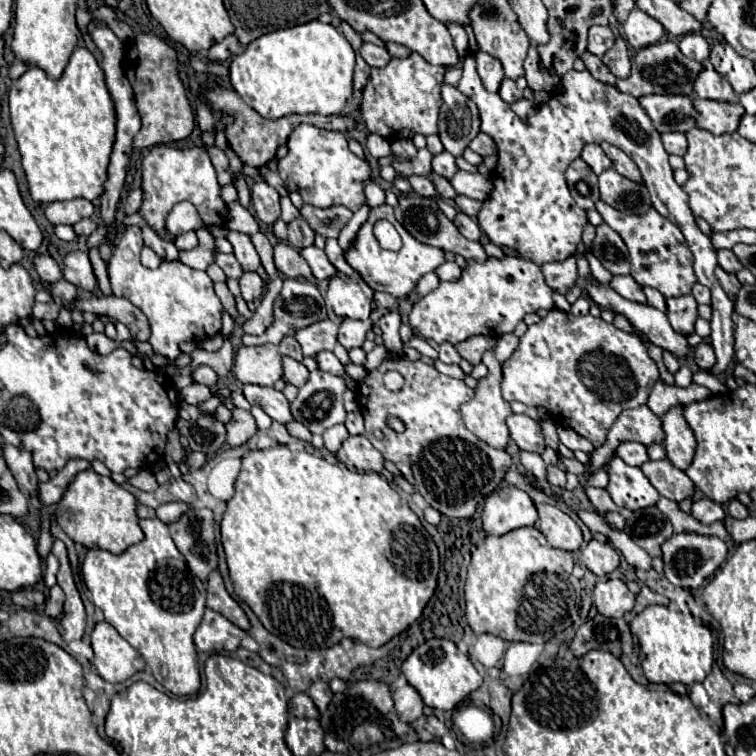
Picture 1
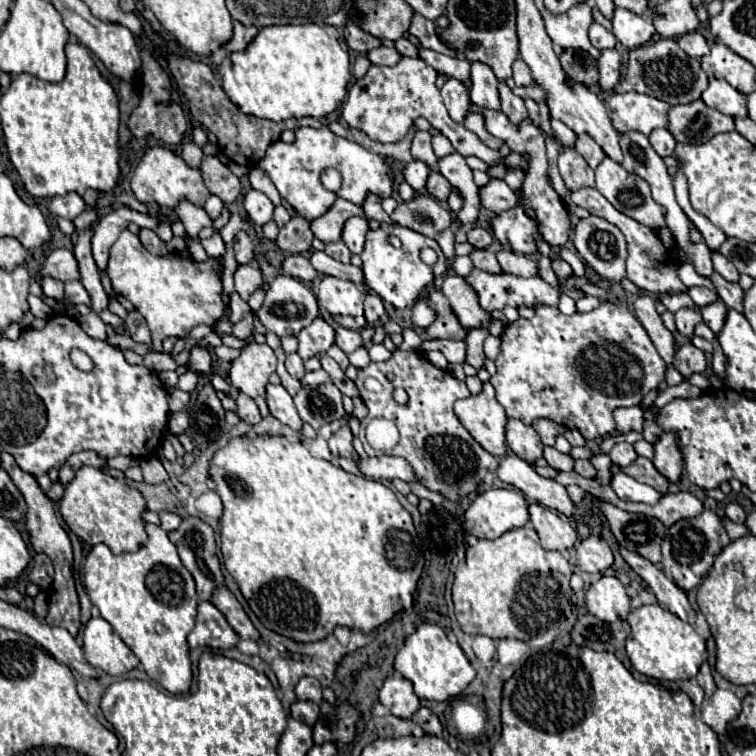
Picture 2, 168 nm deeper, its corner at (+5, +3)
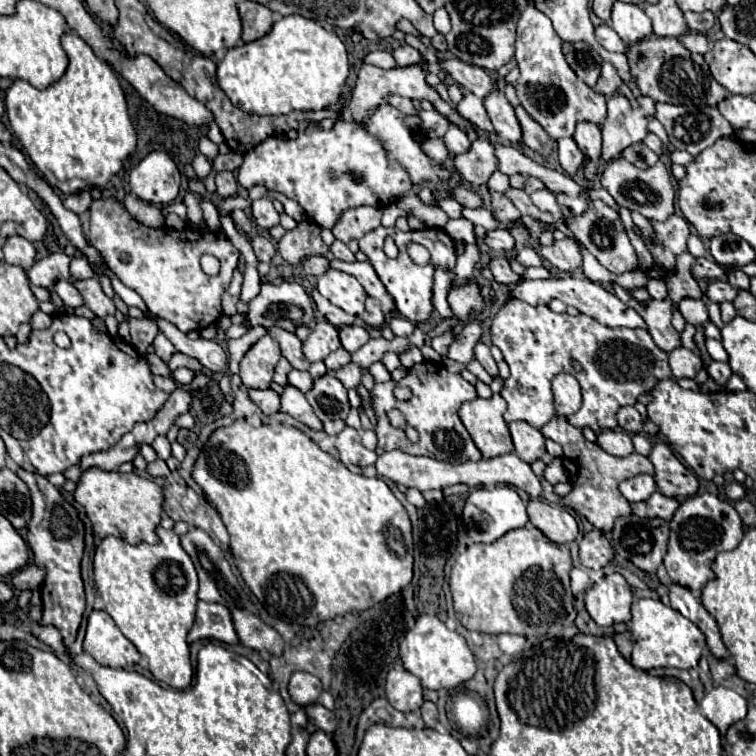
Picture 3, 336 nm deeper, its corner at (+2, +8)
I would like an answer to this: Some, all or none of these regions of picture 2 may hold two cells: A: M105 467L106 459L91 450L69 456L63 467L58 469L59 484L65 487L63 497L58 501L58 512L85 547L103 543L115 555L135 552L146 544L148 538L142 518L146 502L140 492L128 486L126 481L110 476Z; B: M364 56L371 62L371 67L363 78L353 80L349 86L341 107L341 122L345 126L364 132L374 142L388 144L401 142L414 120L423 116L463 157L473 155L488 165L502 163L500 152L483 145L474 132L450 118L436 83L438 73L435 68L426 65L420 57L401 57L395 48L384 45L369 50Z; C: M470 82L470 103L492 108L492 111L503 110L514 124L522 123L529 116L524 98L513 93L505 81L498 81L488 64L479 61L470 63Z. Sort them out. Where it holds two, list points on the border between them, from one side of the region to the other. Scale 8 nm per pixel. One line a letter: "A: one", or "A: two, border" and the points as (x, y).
A: two, border (104, 469), (92, 465), (83, 465), (65, 487)
B: two, border (402, 57), (390, 66), (375, 63), (371, 65)
C: two, border (498, 81), (497, 90), (500, 109)

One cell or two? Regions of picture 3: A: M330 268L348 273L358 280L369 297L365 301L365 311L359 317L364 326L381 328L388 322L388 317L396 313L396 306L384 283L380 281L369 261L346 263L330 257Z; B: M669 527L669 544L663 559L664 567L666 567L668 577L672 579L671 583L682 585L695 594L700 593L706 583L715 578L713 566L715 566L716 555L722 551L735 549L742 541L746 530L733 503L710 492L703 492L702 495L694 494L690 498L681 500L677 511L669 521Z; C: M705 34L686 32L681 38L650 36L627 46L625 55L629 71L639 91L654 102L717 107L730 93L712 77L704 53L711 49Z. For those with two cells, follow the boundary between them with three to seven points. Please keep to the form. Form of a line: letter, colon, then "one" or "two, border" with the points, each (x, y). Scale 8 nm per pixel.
A: two, border (369, 296), (372, 296), (379, 302), (382, 312), (387, 317)
B: one
C: two, border (680, 39), (691, 52), (699, 53), (703, 56)

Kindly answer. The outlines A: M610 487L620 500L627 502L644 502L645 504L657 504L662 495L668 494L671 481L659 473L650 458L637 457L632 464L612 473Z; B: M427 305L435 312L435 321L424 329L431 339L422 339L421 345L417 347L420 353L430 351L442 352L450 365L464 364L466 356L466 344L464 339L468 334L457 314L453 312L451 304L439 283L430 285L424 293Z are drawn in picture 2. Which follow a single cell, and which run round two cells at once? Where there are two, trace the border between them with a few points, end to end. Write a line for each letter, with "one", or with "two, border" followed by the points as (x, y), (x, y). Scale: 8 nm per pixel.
A: two, border (621, 469), (638, 481), (647, 483), (661, 495)
B: two, border (431, 339), (439, 337), (463, 341)

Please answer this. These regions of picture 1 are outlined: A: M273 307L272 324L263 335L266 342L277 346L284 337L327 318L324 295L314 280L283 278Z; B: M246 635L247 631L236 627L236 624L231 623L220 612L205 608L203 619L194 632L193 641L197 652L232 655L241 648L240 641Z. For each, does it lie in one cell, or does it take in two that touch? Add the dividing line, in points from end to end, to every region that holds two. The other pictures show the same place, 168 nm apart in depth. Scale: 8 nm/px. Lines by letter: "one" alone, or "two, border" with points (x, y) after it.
A: one
B: one

